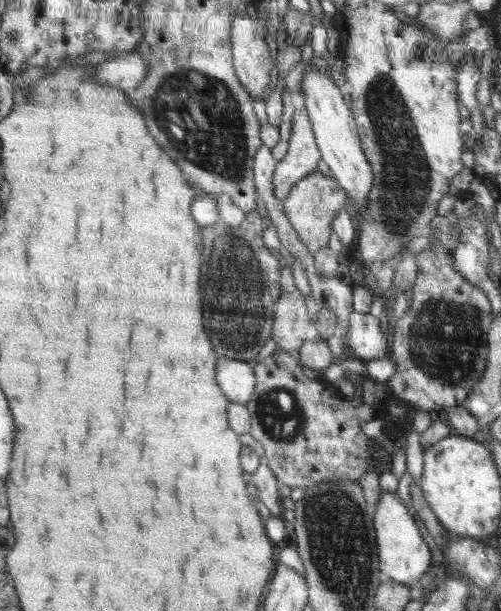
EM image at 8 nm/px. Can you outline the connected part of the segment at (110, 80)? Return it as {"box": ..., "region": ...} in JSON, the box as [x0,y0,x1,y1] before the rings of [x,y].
{"box":[95,52,147,95],"region":[[[123,52],[109,61],[100,63],[97,66],[95,80],[99,80],[103,86],[121,88],[127,95],[133,91],[147,73],[147,60],[141,52]]]}

